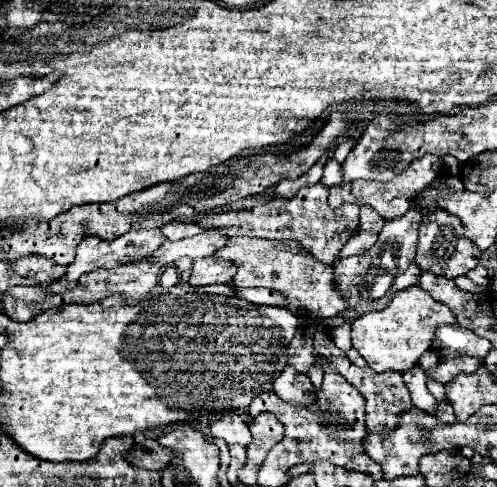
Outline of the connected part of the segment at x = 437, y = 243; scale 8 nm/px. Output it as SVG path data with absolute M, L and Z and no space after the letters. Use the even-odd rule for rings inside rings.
M433 210L423 214L421 226L419 226L419 244L417 244L417 266L421 272L433 272L437 276L445 278L457 278L465 276L471 268L477 266L481 256L481 250L475 248L467 238L463 238L463 224L457 216L449 214L447 210Z

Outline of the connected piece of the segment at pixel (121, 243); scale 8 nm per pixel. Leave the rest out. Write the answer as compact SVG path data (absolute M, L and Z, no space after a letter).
M151 228L151 230L133 230L129 232L129 236L121 236L113 242L105 242L105 240L99 240L95 236L87 236L81 240L81 244L77 246L77 256L73 260L71 266L67 266L67 274L63 276L63 280L59 282L53 282L49 284L49 290L51 292L65 292L73 286L77 286L77 280L81 274L85 272L93 272L97 268L117 268L121 264L129 264L129 262L135 262L139 258L145 258L149 254L153 254L161 244L163 244L165 238L161 238L161 228Z

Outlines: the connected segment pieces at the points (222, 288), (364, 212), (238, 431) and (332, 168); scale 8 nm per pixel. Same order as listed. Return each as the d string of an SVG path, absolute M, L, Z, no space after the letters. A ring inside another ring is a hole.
M212 284L197 287L197 291L200 293L219 294L226 296L236 296L234 286L228 284Z
M361 206L361 220L359 220L359 226L365 228L365 230L375 230L379 232L383 228L383 218L369 206Z
M227 414L211 424L211 436L223 438L227 444L243 444L247 446L251 440L251 432L247 428L247 422L239 414Z
M327 162L325 164L325 170L323 170L323 178L321 178L321 184L325 186L337 186L341 182L341 164L337 162Z

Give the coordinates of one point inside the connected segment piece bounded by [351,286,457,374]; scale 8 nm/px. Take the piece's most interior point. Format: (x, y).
(392, 339)

